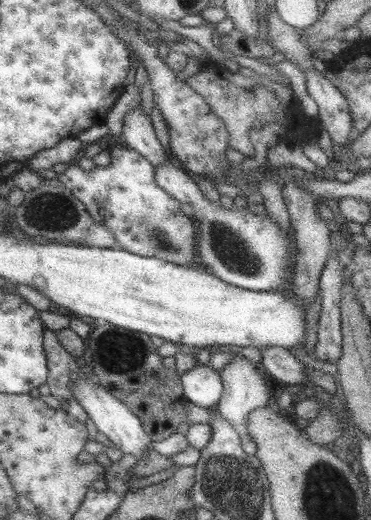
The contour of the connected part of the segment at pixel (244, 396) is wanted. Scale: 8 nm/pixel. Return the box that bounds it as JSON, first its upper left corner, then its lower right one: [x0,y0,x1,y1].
[216,355,273,435]

